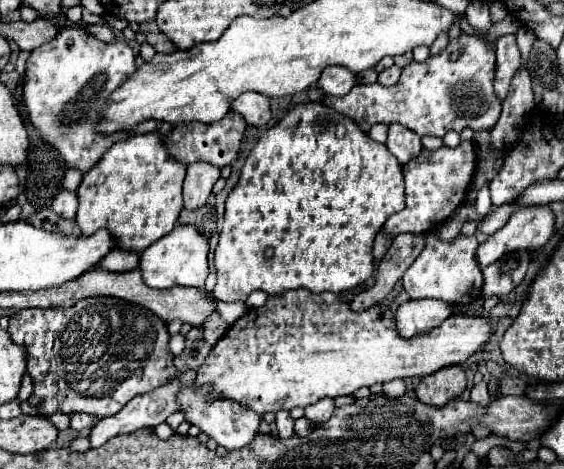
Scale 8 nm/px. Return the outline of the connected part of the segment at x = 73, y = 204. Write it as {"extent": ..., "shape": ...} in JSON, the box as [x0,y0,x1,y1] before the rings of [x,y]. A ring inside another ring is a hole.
{"extent":[52,191,78,219],"shape":[[[60,191],[56,195],[56,199],[52,201],[52,211],[60,217],[66,217],[66,219],[74,219],[76,217],[76,209],[78,209],[78,197],[76,193],[70,193],[70,191]]]}

